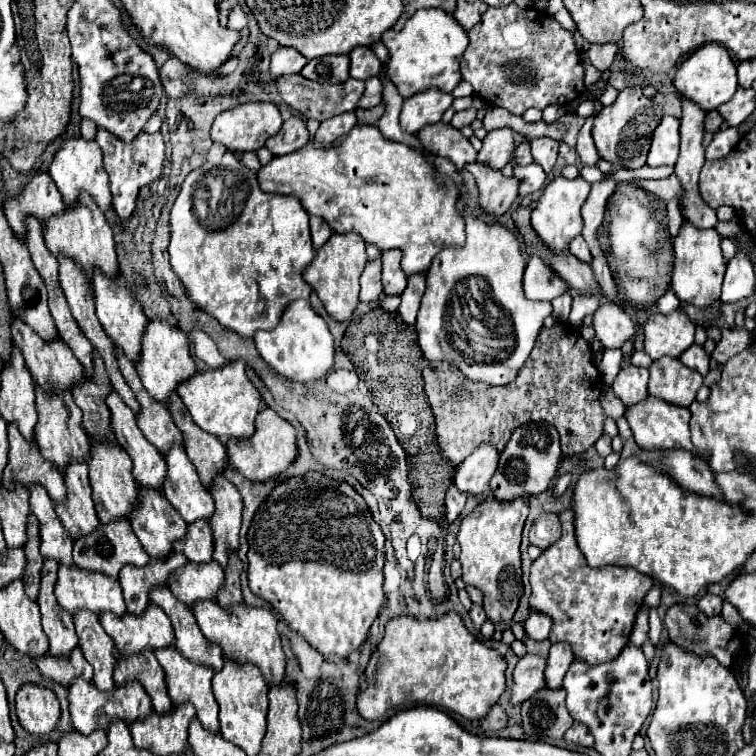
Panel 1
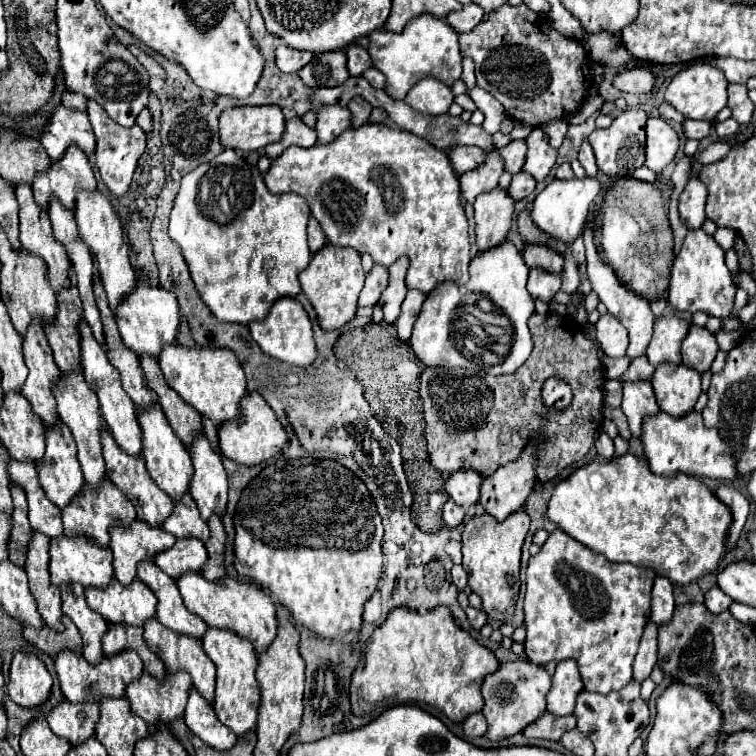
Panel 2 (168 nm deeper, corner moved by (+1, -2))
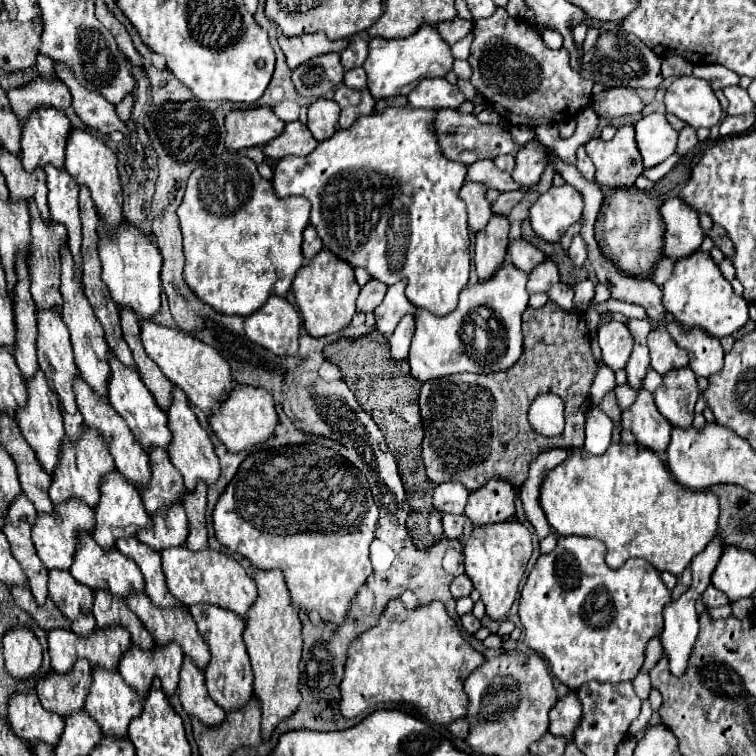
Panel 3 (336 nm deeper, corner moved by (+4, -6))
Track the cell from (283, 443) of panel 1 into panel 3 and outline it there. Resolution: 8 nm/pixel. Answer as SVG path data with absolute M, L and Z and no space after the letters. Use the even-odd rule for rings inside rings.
M236 386L234 392L228 396L228 400L220 406L218 412L210 414L210 428L218 436L230 452L242 452L250 446L262 444L268 438L274 436L278 426L278 416L274 410L274 400L264 388L254 388L254 386Z

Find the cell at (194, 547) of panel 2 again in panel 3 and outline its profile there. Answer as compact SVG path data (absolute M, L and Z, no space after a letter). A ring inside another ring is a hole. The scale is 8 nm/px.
M174 504L174 508L168 508L166 512L158 512L154 518L154 528L144 530L138 534L138 540L156 552L162 552L166 548L174 546L186 546L186 532L188 532L188 520L182 504Z

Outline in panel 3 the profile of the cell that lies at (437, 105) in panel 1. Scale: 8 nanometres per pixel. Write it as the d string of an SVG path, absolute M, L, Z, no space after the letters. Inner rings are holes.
M426 78L408 94L408 106L412 108L458 108L466 98L460 94L458 86L452 86L446 78Z

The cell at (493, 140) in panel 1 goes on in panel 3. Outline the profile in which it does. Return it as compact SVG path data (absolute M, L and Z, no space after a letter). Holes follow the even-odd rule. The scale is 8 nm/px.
M466 180L460 190L460 198L464 200L468 212L468 224L474 232L482 230L492 216L492 204L486 200L486 190L488 188L484 184L476 184L470 180Z

